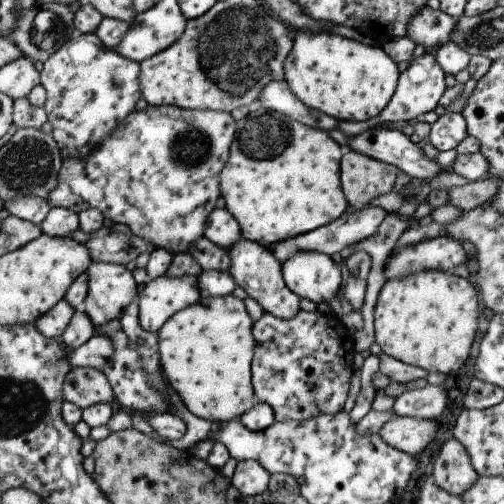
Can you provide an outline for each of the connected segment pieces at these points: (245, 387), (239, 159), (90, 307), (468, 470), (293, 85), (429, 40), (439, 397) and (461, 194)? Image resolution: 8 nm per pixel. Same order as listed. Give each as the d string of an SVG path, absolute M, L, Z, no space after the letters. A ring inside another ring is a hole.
M227 295L199 298L178 310L156 332L158 363L165 380L193 416L209 422L230 422L255 403L250 381L254 336L243 301Z
M258 105L252 107L245 118L236 120L235 124L235 136L231 139L228 159L226 160L225 166L219 171L217 178L220 196L225 200L224 208L227 209L231 213L231 216L237 221L240 228L240 236L245 241L259 243L263 246L278 243L279 241L305 234L320 226L329 224L347 210L348 202L343 196L339 180L342 152L340 151L339 145L327 135L326 131L308 127L307 125L301 124L285 116L283 113L272 111ZM243 152L251 152L251 158L247 158Z
M93 261L86 270L87 292L80 309L89 317L93 326L99 327L113 319L119 320L126 306L136 296L137 286L132 277L132 271L124 265Z
M457 439L444 442L433 463L431 480L445 492L460 498L477 477L467 453Z
M293 30L291 50L282 62L289 90L309 108L338 121L362 121L377 116L389 102L399 70L382 47L363 45L327 31Z
M431 3L409 21L406 35L414 40L415 44L423 44L426 51L433 51L450 40L455 27L456 19Z
M425 385L422 388L411 388L396 396L391 410L399 417L431 419L439 416L445 406L445 388Z
M486 177L478 181L467 182L462 186L451 186L446 190L447 203L456 209L468 211L491 200L498 189L498 180Z

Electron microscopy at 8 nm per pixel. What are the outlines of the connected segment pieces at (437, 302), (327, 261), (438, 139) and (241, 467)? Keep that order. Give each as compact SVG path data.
M419 271L406 277L396 276L386 280L379 290L373 309L374 341L383 353L405 364L422 368L428 373L453 374L467 360L475 340L477 316L481 309L479 303L473 285L452 272Z
M296 253L280 264L287 288L298 297L307 298L315 305L339 296L341 272L339 265L323 253Z
M446 111L430 124L429 142L438 150L455 148L467 135L466 122L460 112Z
M247 459L236 461L229 484L241 495L252 497L268 487L269 477L270 474L257 461Z

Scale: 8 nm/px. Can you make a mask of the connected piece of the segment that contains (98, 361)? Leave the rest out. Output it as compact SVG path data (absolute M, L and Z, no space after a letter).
M99 333L91 335L79 348L67 351L70 368L89 367L102 370L102 366L110 359L113 347L107 335Z

